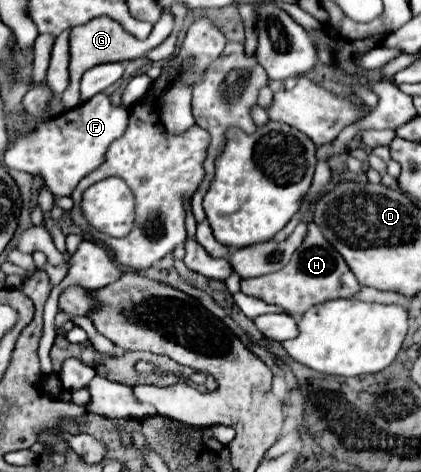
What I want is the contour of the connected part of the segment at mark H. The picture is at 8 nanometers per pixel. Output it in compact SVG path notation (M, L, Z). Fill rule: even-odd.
M308 224L308 234L302 242L302 246L294 252L292 260L278 272L246 278L242 280L242 292L248 296L256 296L268 304L276 304L284 308L284 312L292 316L302 316L308 308L336 300L336 298L352 298L358 294L360 284L352 270L348 268L346 260L340 256L340 252L324 238L322 230L316 224Z

